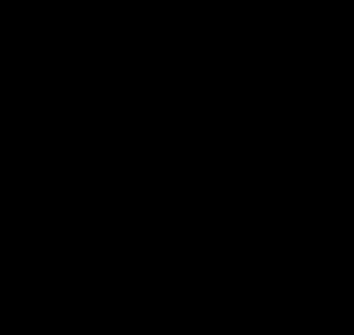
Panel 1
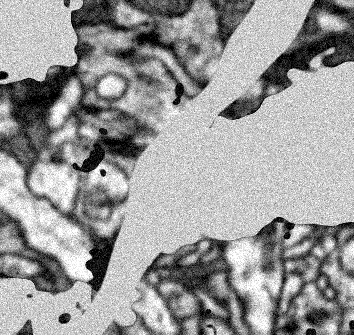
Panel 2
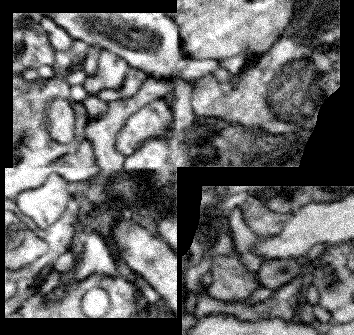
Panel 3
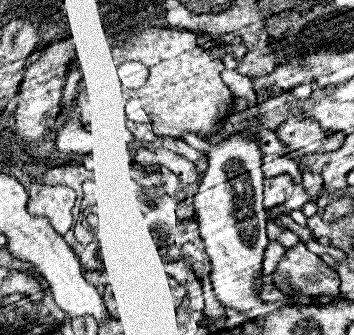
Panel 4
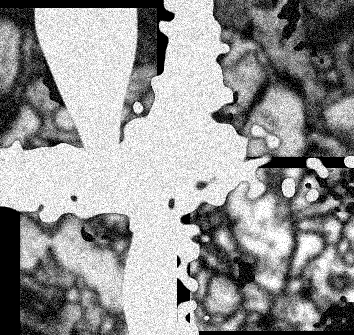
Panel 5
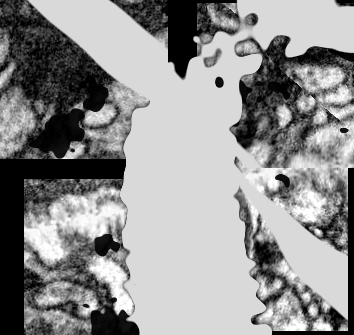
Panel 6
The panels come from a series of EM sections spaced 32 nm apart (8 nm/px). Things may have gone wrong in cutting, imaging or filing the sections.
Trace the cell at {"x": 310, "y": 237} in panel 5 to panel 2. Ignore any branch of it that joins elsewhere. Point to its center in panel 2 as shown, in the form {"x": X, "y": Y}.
{"x": 293, "y": 285}

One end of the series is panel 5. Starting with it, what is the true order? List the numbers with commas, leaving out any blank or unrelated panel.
5, 2, 3, 4, 6

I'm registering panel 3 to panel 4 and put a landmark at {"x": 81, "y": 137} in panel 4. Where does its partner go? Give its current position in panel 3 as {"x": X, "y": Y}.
{"x": 89, "y": 266}

